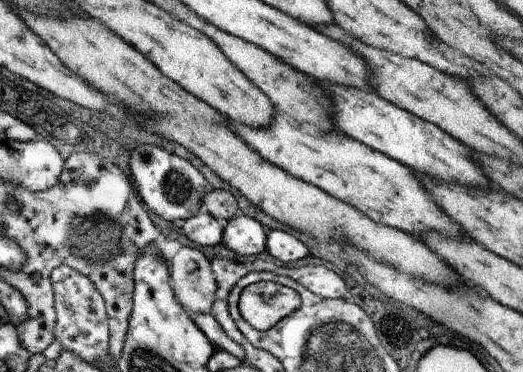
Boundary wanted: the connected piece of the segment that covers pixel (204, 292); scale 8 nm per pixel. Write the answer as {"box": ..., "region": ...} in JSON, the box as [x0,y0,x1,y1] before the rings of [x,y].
{"box":[171,247,217,316],"region":[[[182,247],[171,260],[173,291],[177,301],[191,316],[211,313],[217,282],[209,261],[200,249]]]}

